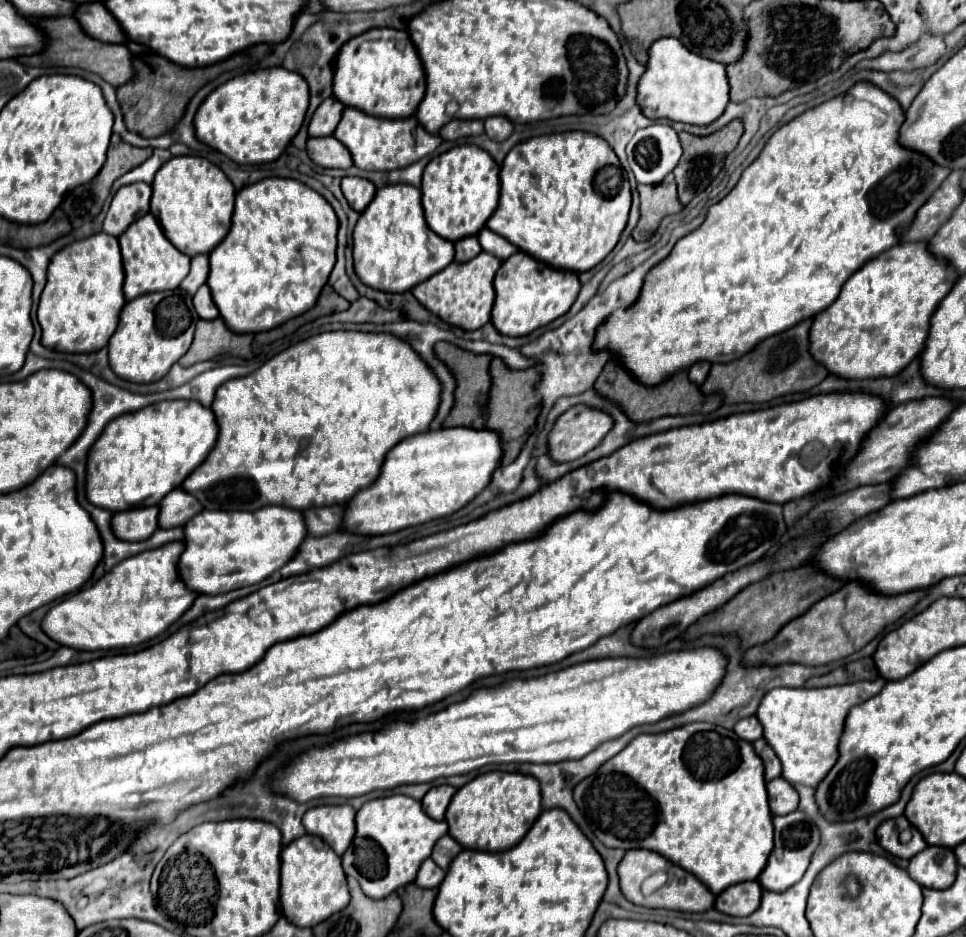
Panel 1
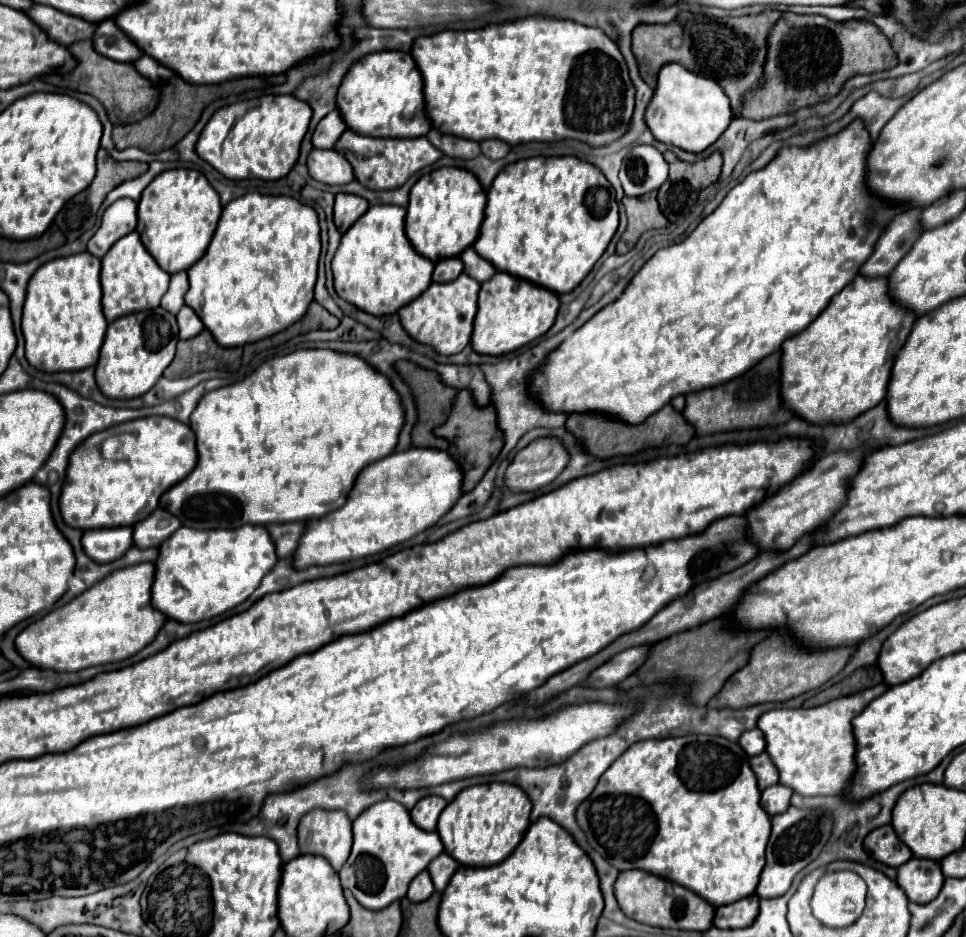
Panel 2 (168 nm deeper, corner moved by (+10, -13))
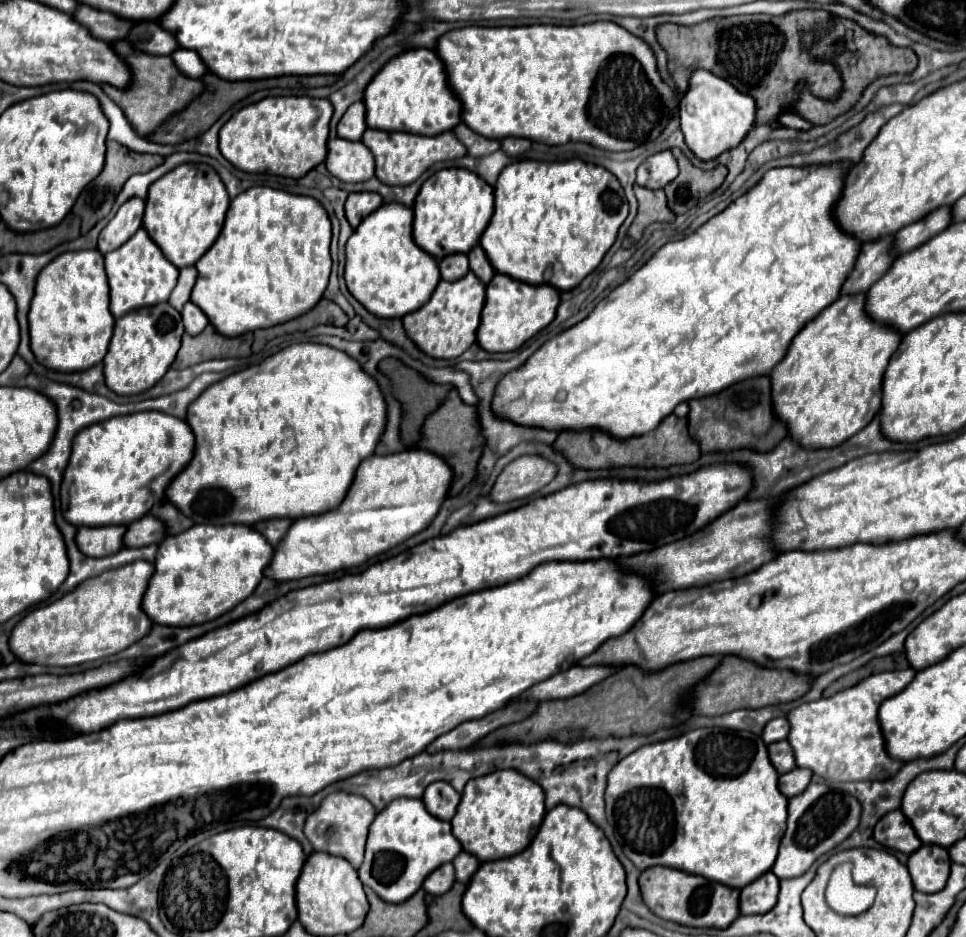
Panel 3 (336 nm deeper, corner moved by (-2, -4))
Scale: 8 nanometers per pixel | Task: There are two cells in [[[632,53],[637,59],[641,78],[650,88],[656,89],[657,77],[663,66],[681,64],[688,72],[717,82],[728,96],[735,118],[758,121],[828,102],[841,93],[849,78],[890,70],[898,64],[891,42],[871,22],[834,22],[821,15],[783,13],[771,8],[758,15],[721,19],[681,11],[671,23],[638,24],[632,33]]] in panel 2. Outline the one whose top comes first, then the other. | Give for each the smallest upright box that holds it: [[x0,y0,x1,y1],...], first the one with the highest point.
[[632,8,784,118],[742,11,897,120]]

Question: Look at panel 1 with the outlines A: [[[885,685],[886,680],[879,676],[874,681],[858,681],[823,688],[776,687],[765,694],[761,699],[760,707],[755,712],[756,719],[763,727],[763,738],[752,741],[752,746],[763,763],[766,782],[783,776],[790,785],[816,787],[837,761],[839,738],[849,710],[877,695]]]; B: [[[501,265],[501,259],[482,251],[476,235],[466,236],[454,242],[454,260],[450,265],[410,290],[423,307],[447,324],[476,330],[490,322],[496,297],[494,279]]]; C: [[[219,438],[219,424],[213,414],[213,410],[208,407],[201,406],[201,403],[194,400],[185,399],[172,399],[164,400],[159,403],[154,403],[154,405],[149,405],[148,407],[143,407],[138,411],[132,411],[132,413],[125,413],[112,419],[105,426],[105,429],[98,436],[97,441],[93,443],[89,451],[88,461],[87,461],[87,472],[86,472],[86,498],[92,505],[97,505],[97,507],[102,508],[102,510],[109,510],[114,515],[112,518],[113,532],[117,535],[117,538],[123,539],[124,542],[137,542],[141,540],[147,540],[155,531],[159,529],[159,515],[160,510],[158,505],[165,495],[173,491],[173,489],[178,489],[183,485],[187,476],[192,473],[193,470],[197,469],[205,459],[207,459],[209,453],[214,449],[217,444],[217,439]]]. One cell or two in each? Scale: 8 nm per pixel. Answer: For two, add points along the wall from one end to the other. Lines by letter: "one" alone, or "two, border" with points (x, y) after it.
A: two, border (763, 737), (779, 759), (782, 775)
B: two, border (481, 252), (464, 262), (453, 260)
C: two, border (157, 506), (155, 504), (149, 506), (140, 505), (126, 510), (119, 510), (114, 514)

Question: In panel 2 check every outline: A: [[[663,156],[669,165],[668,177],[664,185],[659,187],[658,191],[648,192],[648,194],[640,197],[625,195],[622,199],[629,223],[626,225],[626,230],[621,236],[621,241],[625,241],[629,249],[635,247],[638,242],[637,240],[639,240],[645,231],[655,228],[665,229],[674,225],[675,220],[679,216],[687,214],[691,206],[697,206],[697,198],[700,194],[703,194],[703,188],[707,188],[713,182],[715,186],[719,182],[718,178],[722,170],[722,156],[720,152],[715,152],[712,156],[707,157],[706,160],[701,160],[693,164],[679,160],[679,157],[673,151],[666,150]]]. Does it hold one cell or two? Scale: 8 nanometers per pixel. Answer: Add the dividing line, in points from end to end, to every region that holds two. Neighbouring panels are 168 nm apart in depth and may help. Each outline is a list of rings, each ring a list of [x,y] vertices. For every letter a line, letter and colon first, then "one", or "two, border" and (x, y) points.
A: two, border (656, 191), (655, 198), (658, 208), (671, 224)

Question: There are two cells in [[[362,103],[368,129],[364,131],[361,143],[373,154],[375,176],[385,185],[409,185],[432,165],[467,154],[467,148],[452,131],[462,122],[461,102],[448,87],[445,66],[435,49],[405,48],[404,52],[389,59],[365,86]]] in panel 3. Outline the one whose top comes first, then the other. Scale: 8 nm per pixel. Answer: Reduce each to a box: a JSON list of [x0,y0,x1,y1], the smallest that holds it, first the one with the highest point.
[[362,48,462,135],[361,128,467,186]]

